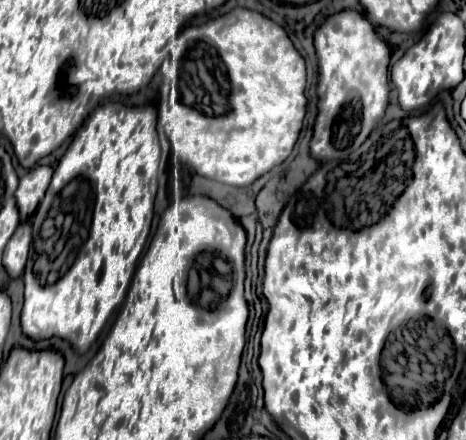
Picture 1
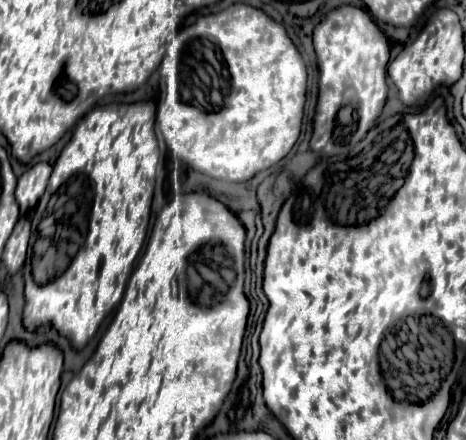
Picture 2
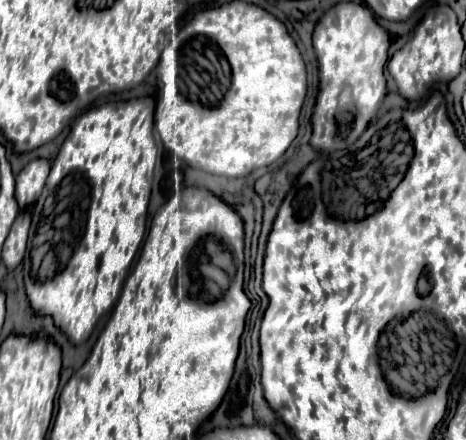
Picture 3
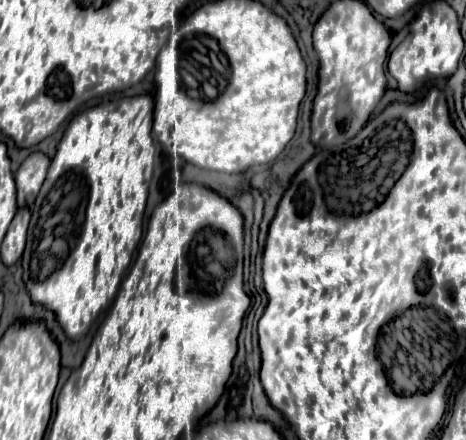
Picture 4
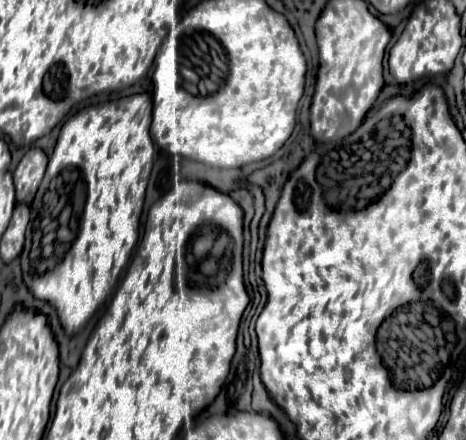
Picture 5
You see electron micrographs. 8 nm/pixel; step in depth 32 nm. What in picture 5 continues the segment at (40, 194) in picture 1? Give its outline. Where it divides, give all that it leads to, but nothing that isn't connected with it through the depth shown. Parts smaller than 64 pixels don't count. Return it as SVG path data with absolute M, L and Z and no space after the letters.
M32 148L14 170L14 186L16 186L16 202L30 204L36 196L36 190L44 178L48 166L48 156L40 148Z

